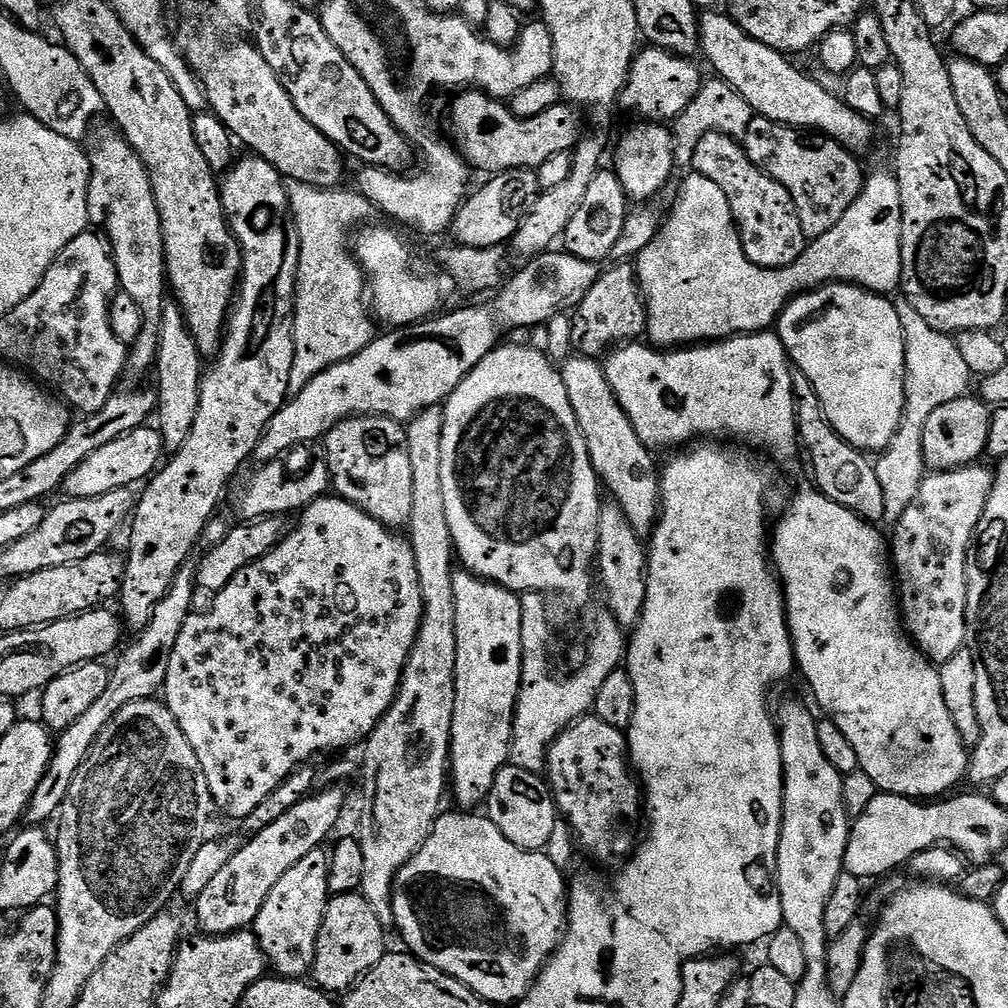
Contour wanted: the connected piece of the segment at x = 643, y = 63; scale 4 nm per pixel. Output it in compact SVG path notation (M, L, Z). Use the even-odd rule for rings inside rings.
M648 46L645 49L645 52L643 49L636 53L636 59L633 60L628 75L628 85L620 94L619 107L633 108L640 115L637 117L648 122L675 121L698 94L702 85L700 72L692 65L691 59L675 56L673 52L655 46Z

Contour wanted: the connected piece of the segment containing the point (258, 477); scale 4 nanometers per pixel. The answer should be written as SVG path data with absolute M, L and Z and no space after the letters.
M327 459L316 460L295 480L280 462L264 462L244 480L244 485L236 492L236 512L241 521L260 520L264 516L287 517L287 512L299 513L309 508L320 496L329 495L332 488L332 475Z

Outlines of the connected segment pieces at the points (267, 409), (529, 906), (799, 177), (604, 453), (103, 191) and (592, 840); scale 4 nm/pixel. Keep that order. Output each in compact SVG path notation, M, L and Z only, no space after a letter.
M255 154L245 157L245 160L237 159L233 163L220 184L220 201L232 233L240 244L240 252L244 255L238 287L228 313L224 341L220 343L219 352L207 365L200 381L198 414L194 414L190 438L182 442L182 446L171 457L172 461L169 464L167 461L143 485L144 493L139 493L136 511L130 521L132 533L128 536L126 574L120 587L118 604L124 607L123 623L127 627L129 624L136 634L148 625L154 614L154 606L162 602L178 570L193 555L192 551L197 551L202 530L217 515L219 508L216 507L228 483L248 459L253 459L270 418L274 418L276 411L289 399L290 370L294 366L292 315L296 312L296 271L300 243L296 224L292 220L292 208L288 205L288 184L284 177L262 157Z
M472 810L455 811L445 811L436 817L432 833L426 838L426 842L416 851L414 858L410 858L410 862L406 862L406 866L402 866L402 870L396 875L396 881L392 887L394 928L400 931L405 944L403 947L411 955L450 974L450 978L458 978L458 982L462 982L471 992L478 994L483 1000L490 1001L494 1006L500 1006L500 1004L512 1006L528 993L530 986L539 978L540 971L544 969L556 947L560 945L562 933L566 927L570 888L566 880L564 884L565 873L560 872L558 866L554 866L554 862L550 862L545 852L531 852L514 846L514 842L510 842L510 838L506 838L506 834L502 834L502 830L498 830L498 826L494 826L494 822L488 819L487 815L477 814Z
M755 115L750 126L746 127L742 143L754 166L790 190L790 198L802 222L805 241L817 240L826 234L826 230L834 230L834 226L842 222L842 214L854 206L864 188L866 172L852 157L855 155L829 136L809 134L788 124Z
M572 354L562 364L562 371L566 394L570 394L570 406L574 406L576 421L588 443L588 453L597 477L607 489L612 490L611 497L619 501L626 518L630 518L630 526L634 526L638 533L651 533L662 511L658 460L656 464L652 457L655 455L645 446L642 438L638 438L634 426L630 426L630 418L626 410L622 410L599 359Z
M99 124L86 137L88 161L92 167L92 177L88 183L88 219L93 225L104 227L102 232L112 250L119 291L130 294L130 298L138 302L138 310L144 319L138 338L129 347L123 374L125 381L140 382L156 366L162 310L166 303L164 292L166 296L169 291L162 222L150 174L142 158L128 145L128 140L115 124Z
M589 714L581 716L579 720L570 725L569 728L560 735L558 739L548 748L548 766L546 769L546 783L552 789L552 797L556 803L556 811L572 829L573 837L581 849L584 848L596 860L608 864L611 860L623 861L632 855L638 847L638 839L636 840L636 827L642 824L642 785L634 775L634 769L628 758L628 738L621 729L610 726L606 722L602 722L596 715Z

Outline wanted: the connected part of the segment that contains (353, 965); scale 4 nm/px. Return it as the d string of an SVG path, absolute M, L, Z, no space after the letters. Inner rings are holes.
M351 892L341 896L332 896L326 906L326 914L322 918L322 930L318 930L318 946L316 947L310 973L315 987L329 994L337 994L336 992L340 992L339 994L347 993L352 985L362 979L386 954L384 932L386 932L386 925L380 921L374 906L370 906L370 902L363 894Z

